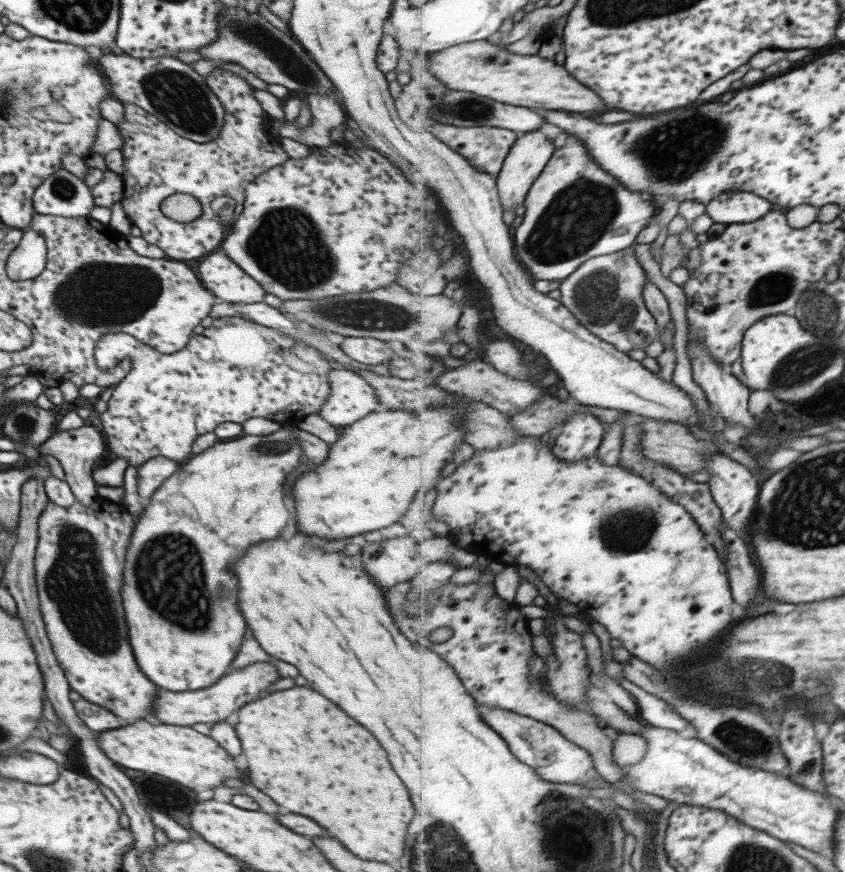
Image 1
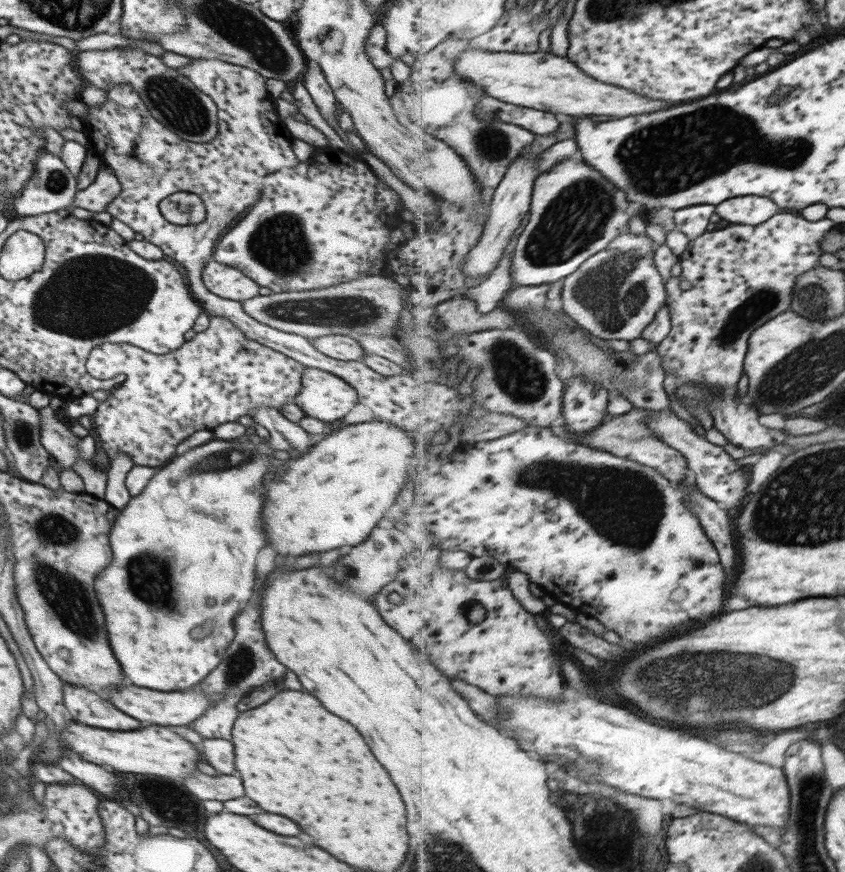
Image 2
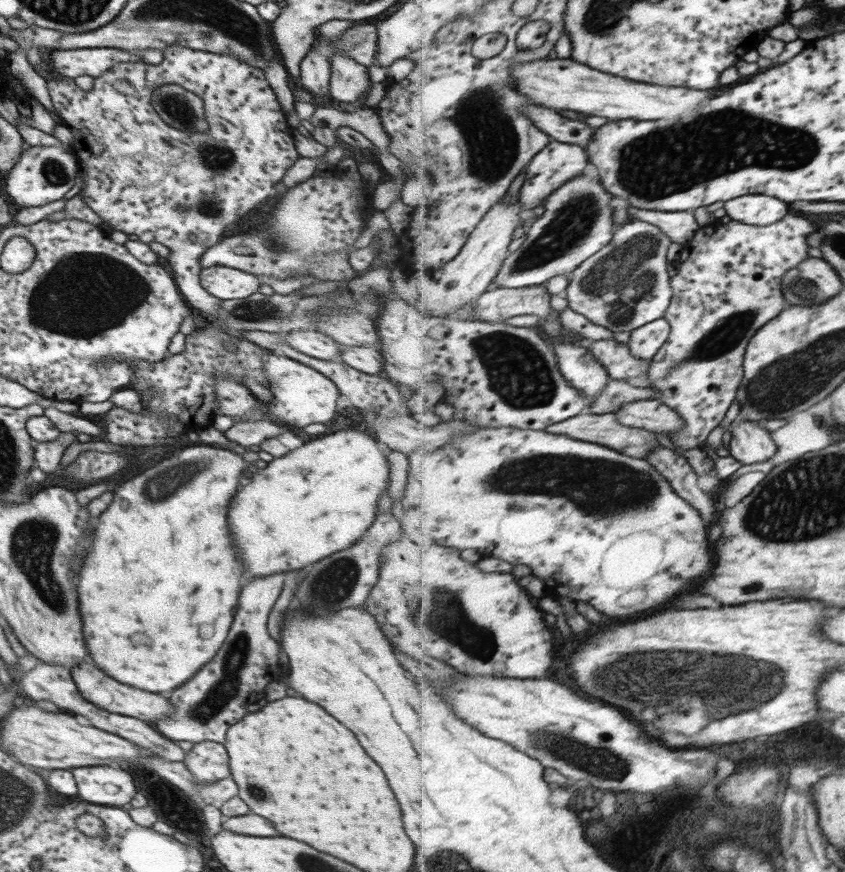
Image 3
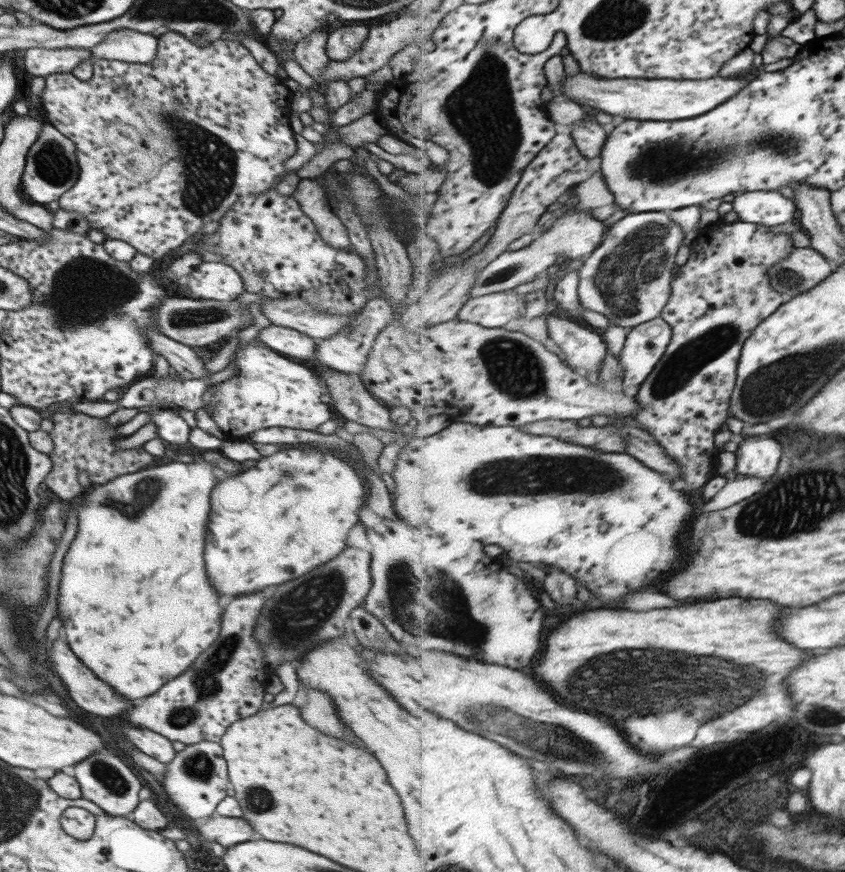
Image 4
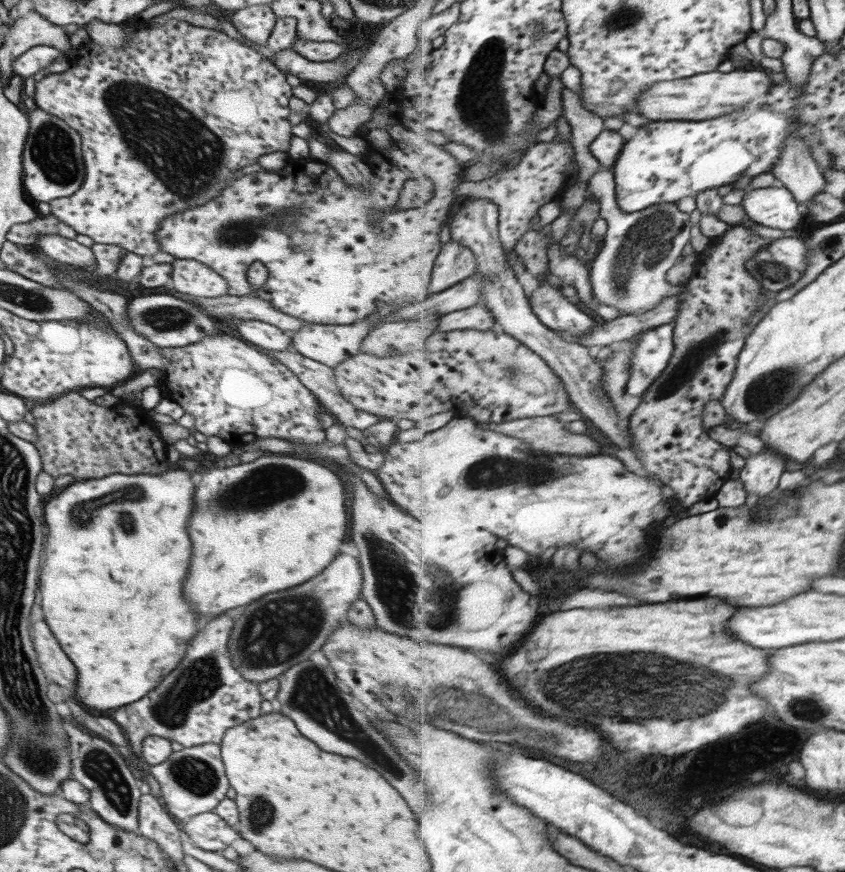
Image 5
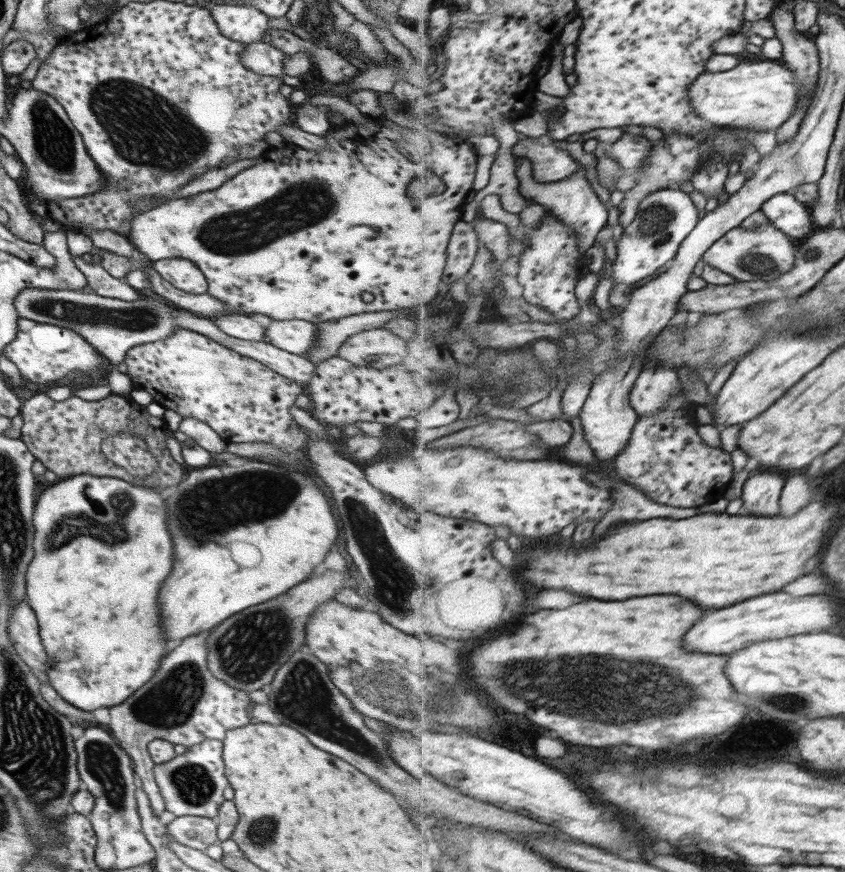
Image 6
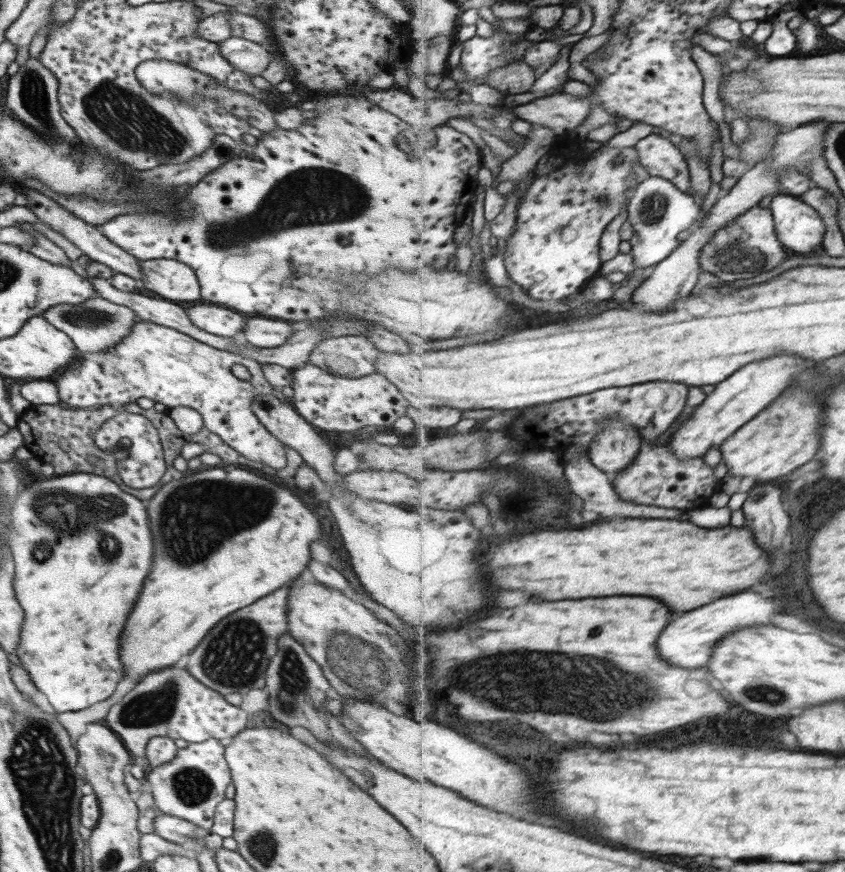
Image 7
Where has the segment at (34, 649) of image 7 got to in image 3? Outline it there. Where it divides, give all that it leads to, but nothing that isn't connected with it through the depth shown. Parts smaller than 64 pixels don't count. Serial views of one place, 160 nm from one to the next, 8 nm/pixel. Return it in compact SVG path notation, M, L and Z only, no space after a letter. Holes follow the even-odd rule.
M194 445L185 447L178 454L163 459L154 466L145 469L141 474L121 483L112 491L112 499L109 506L99 515L92 527L92 541L87 549L87 556L83 560L79 582L77 582L77 594L79 594L79 612L83 620L83 632L85 632L85 646L97 664L99 670L113 676L113 680L121 684L129 684L147 692L168 694L181 686L185 680L189 680L203 664L207 664L219 646L224 642L229 630L233 613L237 606L240 592L239 578L243 574L244 566L239 560L233 546L231 536L227 528L227 508L231 496L235 494L239 486L241 472L245 470L247 462L241 456L223 450L214 445Z

